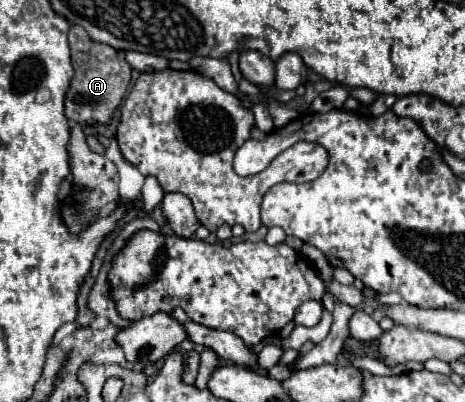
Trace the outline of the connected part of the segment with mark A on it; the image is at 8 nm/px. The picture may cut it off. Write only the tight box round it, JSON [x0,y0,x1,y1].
[65,26,131,124]

